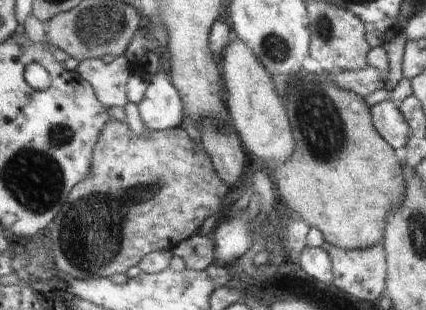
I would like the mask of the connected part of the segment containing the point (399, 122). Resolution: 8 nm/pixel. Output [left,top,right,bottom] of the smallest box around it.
[370,100,408,150]

